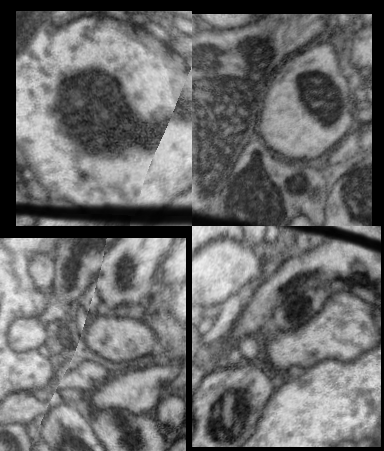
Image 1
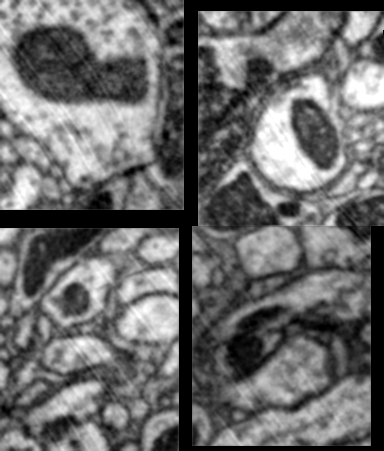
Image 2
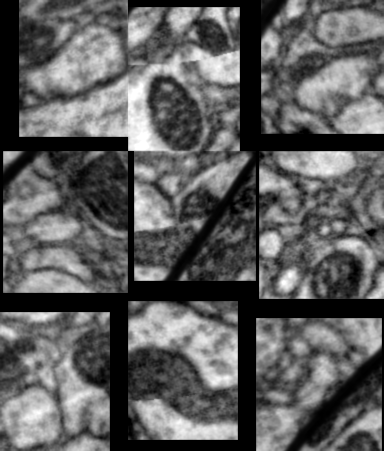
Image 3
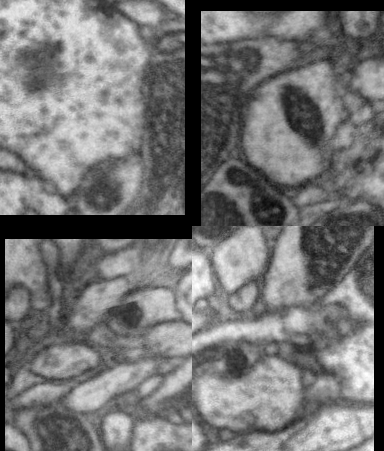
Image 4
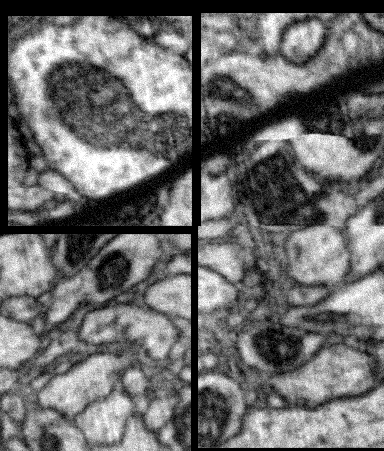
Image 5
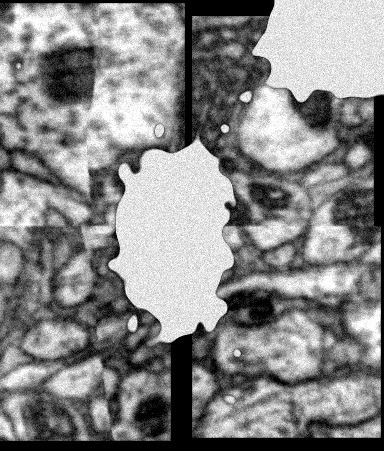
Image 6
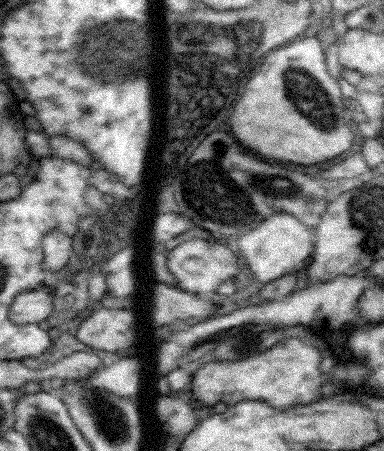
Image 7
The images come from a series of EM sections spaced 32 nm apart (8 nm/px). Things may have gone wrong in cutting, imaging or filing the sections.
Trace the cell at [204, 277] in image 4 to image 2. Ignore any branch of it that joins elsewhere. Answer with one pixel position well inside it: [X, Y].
[197, 268]

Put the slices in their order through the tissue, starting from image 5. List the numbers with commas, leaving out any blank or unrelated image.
5, 3, 2, 1, 7, 6, 4

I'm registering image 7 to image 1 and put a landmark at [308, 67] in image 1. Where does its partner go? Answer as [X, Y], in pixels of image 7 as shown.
[294, 64]

